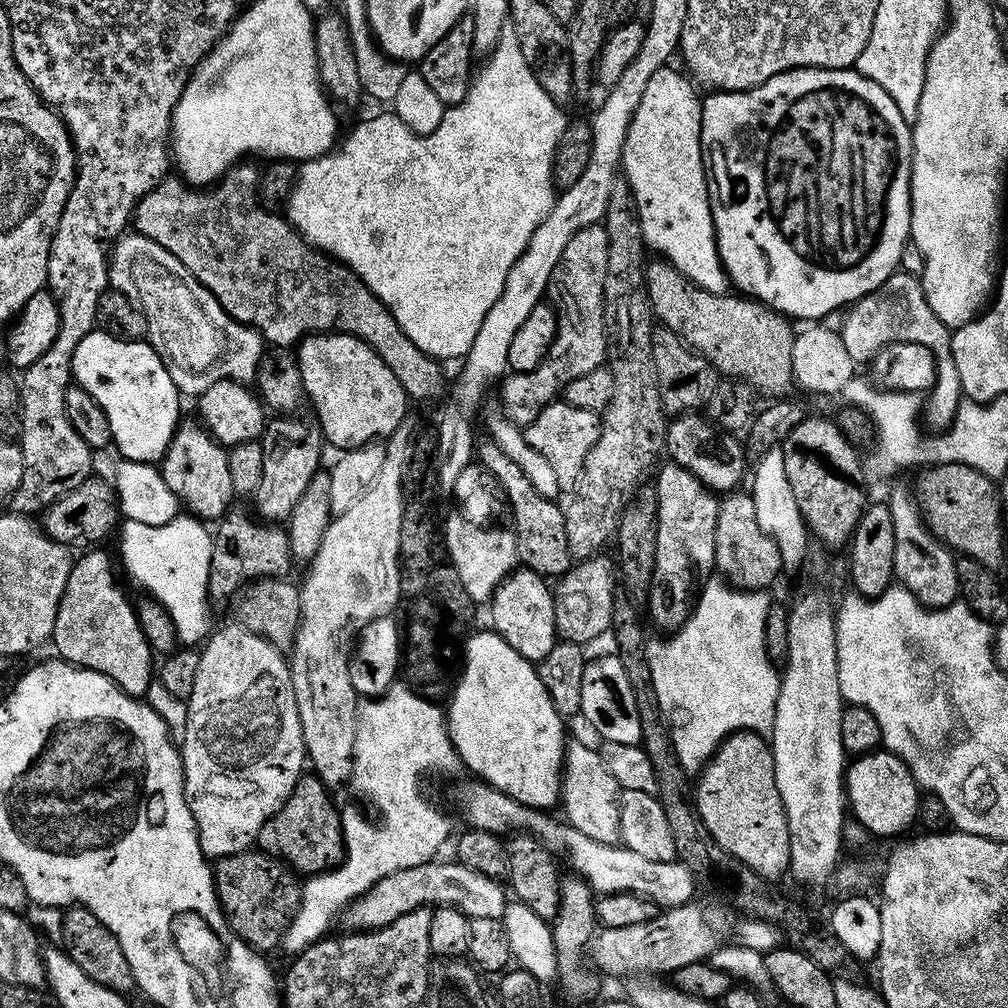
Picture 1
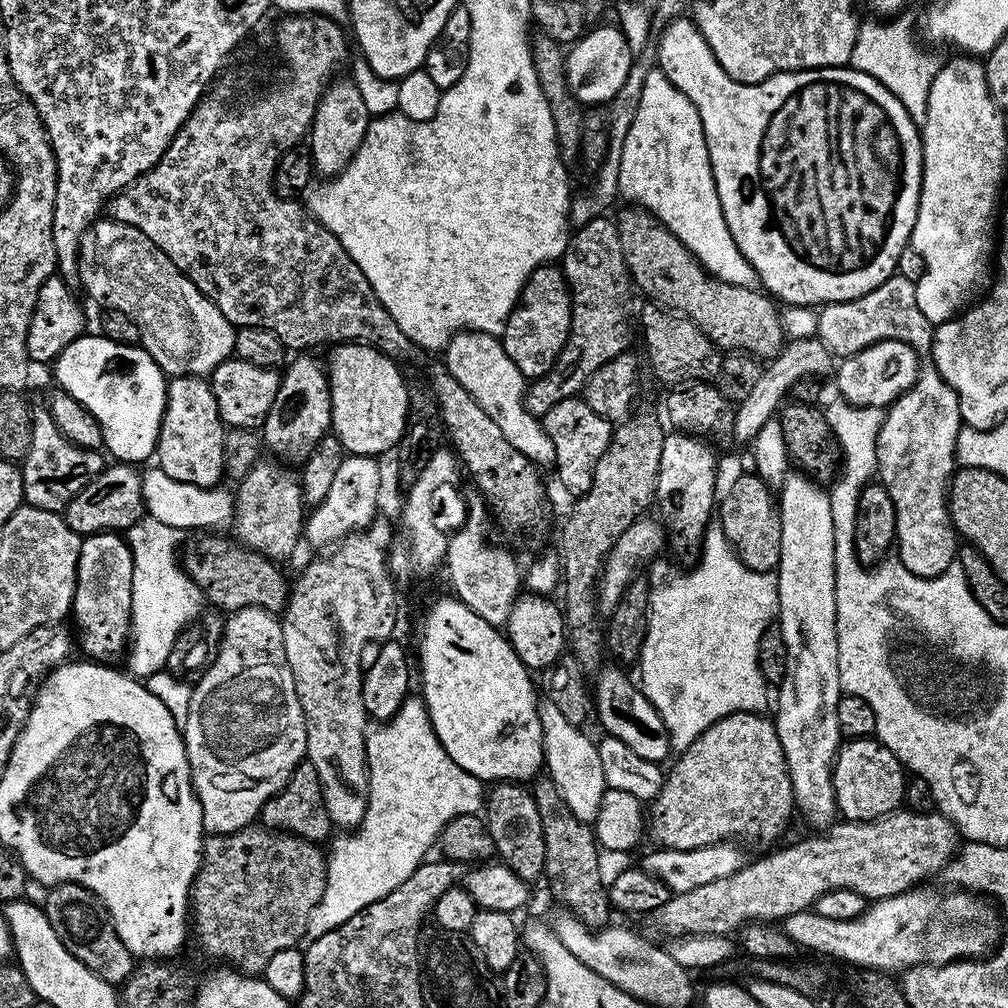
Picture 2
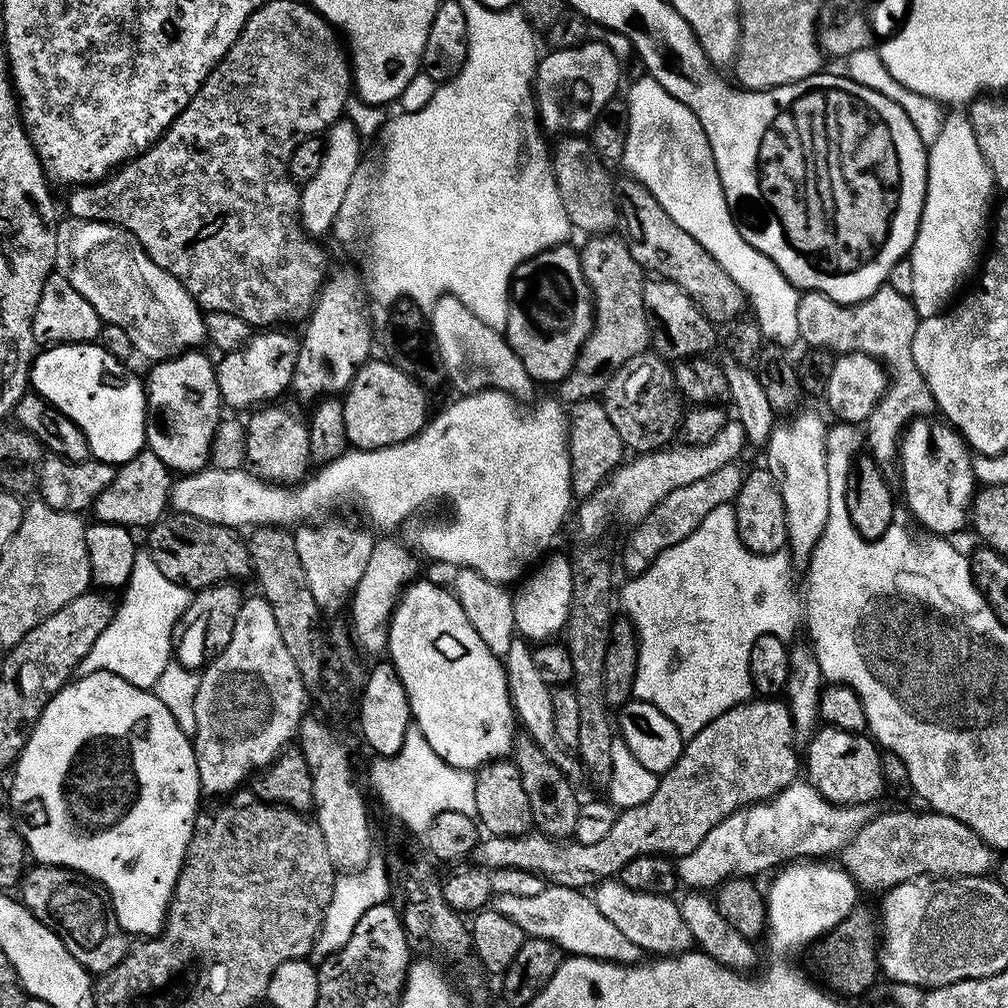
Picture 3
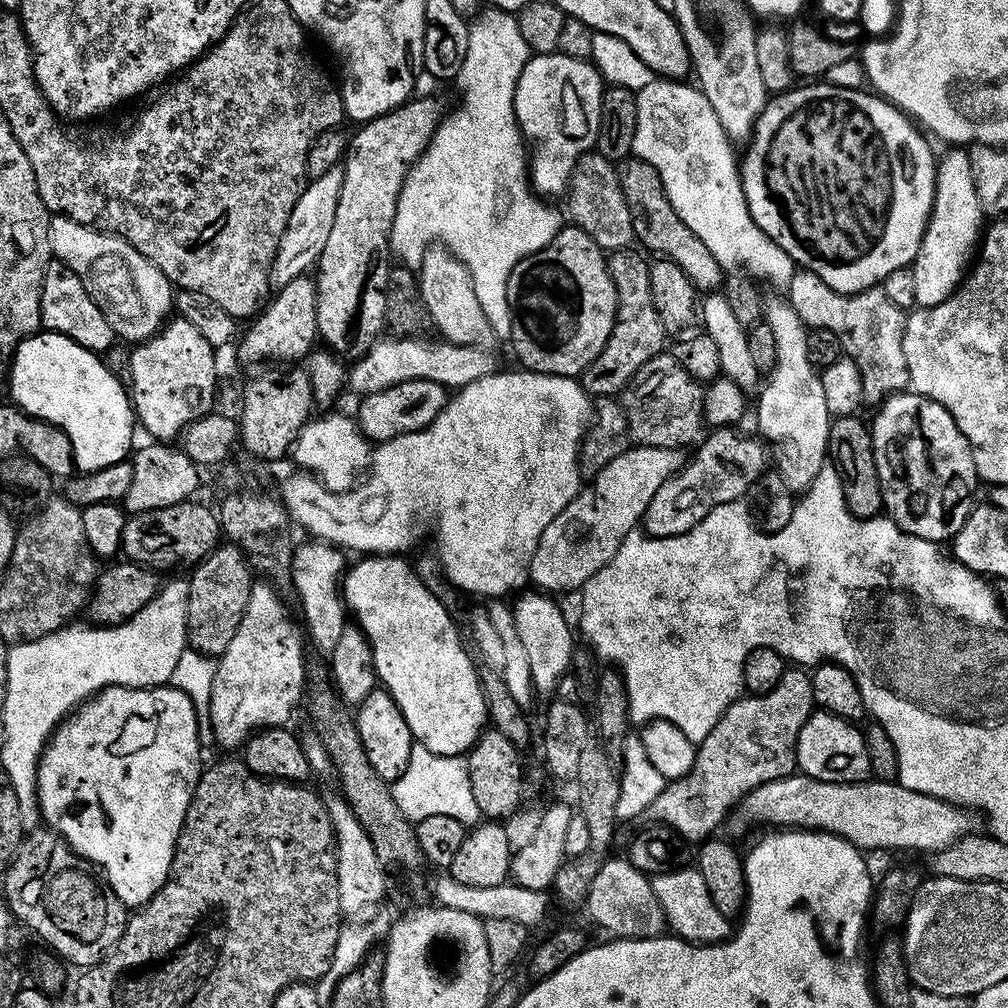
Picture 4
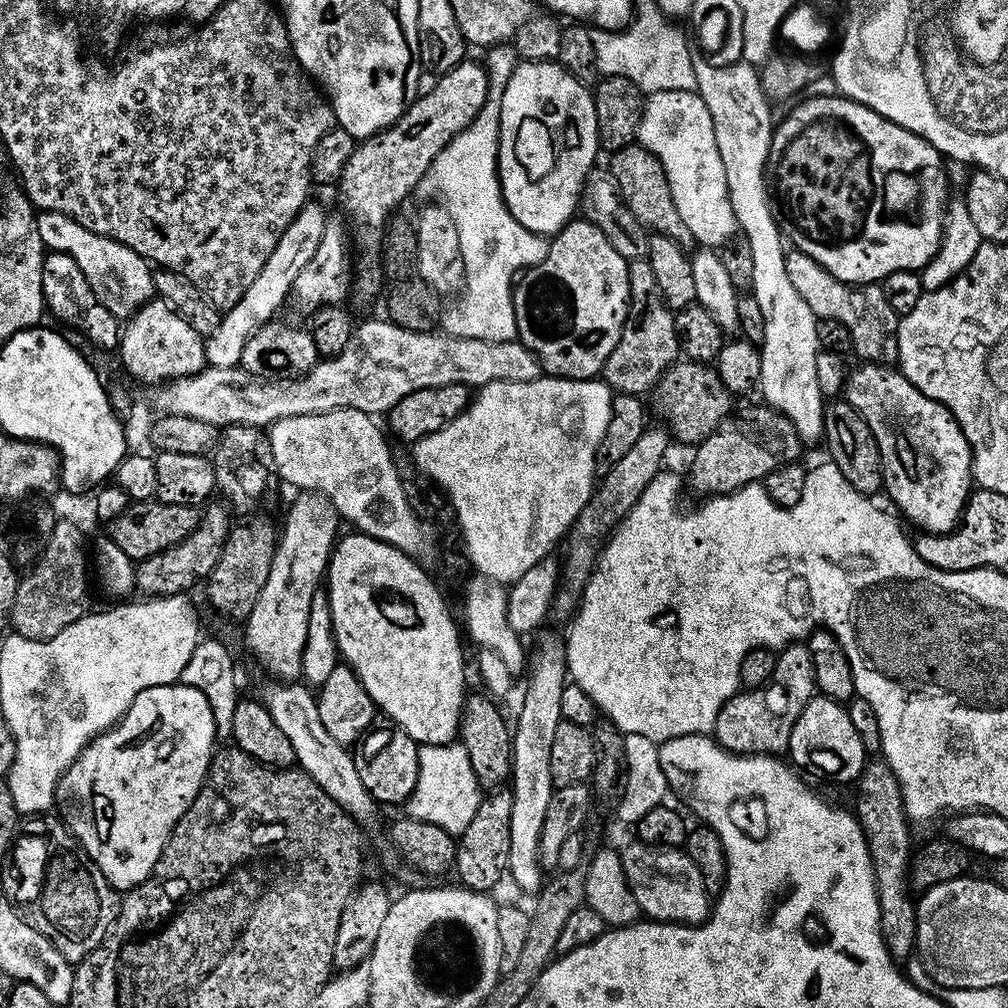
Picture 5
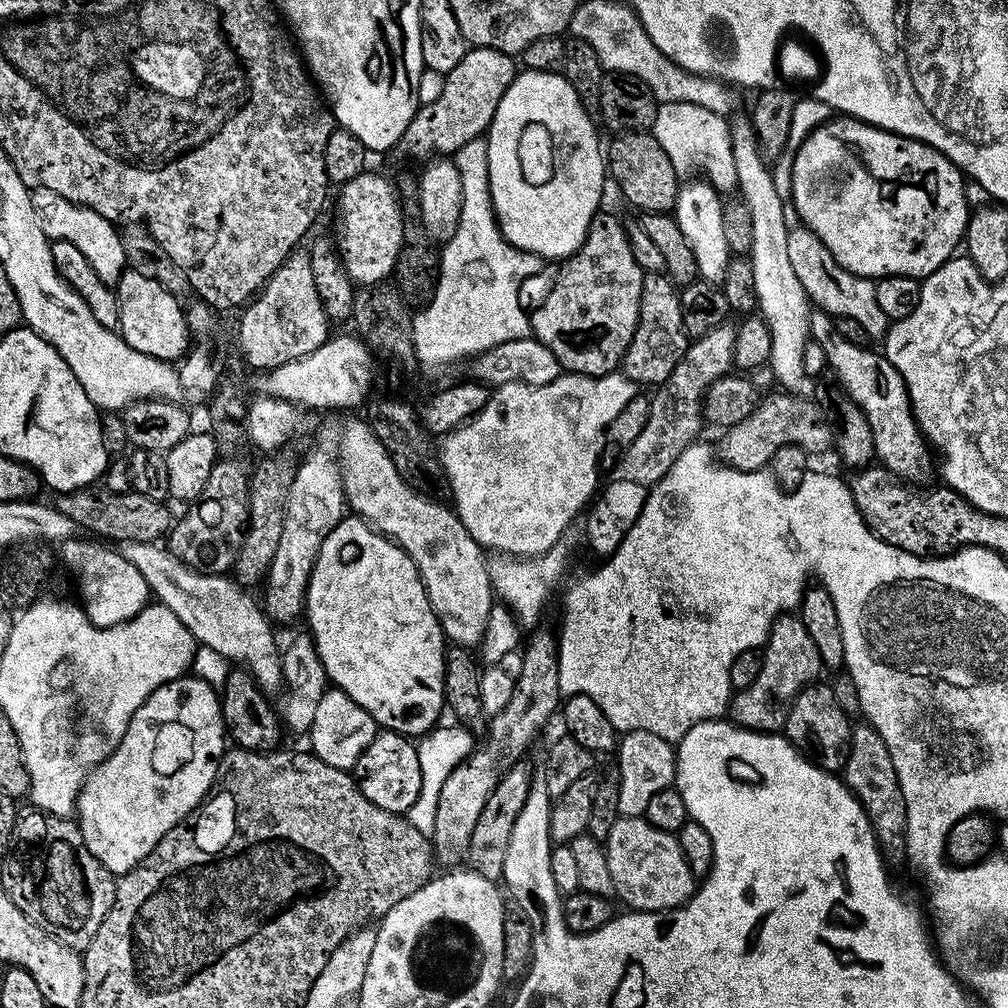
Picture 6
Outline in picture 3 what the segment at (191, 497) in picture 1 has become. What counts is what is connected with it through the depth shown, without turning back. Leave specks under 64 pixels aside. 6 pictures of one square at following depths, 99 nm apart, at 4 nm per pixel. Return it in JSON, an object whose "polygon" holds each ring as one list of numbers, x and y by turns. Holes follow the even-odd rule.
{"polygon":[[189,350,172,356,169,360,153,363,146,375,146,395,148,398,148,416,144,419,144,439,147,451,158,454,162,462,176,474,201,472,209,467,210,446,214,438,214,430,219,426,222,413,222,401,218,390,218,378,214,360,203,356,203,351]]}

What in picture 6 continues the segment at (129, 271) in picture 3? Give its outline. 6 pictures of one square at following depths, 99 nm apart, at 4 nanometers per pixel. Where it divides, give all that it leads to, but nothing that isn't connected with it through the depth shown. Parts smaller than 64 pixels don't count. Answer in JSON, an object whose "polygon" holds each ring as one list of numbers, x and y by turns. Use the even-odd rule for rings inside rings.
{"polygon":[[37,188,32,192,32,205,34,214,38,214,42,234,46,234,49,241,71,242,73,246,78,246,78,250,82,250,86,262,94,266,94,274,98,274,102,282,114,286,120,281,121,274,126,270,126,261,120,241,121,233,113,221,102,218,94,210,83,208,81,204,72,204,66,198,62,198,62,194,54,194,54,190,45,188]]}

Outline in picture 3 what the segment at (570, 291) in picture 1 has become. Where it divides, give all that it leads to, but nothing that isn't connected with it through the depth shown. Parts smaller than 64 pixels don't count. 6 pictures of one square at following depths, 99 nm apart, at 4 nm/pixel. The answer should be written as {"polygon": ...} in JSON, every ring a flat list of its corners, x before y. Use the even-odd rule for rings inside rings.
{"polygon":[[592,234,585,240,588,241,579,249,579,254,582,274,592,288,594,315,592,333,582,346,580,357,558,385,559,399,568,406,599,397,615,372,630,362,630,358,645,352,650,344,648,315,642,302,644,269,634,262,634,254,630,254,619,235]]}

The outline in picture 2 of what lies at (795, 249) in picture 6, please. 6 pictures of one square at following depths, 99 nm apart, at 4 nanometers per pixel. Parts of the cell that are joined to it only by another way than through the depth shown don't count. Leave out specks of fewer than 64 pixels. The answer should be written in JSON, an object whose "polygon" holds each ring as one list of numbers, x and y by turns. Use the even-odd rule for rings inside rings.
{"polygon":[[894,274,882,286,870,290,857,300,845,300,842,304,825,304,819,309,816,322,816,336,833,354,851,354,869,347,878,340,896,339,908,343,920,359,917,378,908,392,889,404,884,412,884,421,878,430,876,439,876,470,879,483,890,494,894,501,894,518,896,519,895,555,910,570,910,574,929,580,942,574,958,560,958,533,952,526,948,513,947,490,949,483,957,471,956,443,962,427,960,419,960,403,956,392,938,374,932,361,932,334,934,326,918,310,916,286,905,276]]}

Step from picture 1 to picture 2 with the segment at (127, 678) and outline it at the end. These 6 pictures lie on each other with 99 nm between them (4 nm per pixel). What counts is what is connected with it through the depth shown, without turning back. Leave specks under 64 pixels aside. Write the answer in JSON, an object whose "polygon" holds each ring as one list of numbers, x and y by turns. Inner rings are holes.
{"polygon":[[95,532,83,537,78,550,77,582,70,620,76,623,74,636,85,657,112,662,130,644,132,631,132,587,134,558,127,539,119,532]]}

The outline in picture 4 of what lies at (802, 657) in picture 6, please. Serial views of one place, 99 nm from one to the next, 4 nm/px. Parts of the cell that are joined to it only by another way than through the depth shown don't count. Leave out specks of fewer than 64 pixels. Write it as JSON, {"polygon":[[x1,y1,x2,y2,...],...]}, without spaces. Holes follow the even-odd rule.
{"polygon":[[785,667,782,678,778,678,778,686,774,686,774,690,741,695,739,700,724,711,722,718,718,718,714,730,710,730,710,734,706,734,704,741,697,747,696,761,692,763,692,769,685,776,679,776,678,779,665,783,662,794,654,798,647,815,652,816,651,819,655,823,672,828,686,841,707,840,717,831,715,828,723,822,724,815,728,811,731,813,749,792,766,782,793,775,797,771,798,734,813,711,811,675,800,668]]}

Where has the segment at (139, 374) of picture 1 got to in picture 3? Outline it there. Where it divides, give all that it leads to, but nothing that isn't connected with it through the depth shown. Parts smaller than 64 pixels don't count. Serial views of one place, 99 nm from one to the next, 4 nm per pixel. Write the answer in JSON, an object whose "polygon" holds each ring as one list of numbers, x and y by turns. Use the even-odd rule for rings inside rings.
{"polygon":[[100,342,54,344,35,353,30,369,30,388,46,398,86,434,91,459,119,466,145,447,144,419,148,398,143,379,131,376]]}

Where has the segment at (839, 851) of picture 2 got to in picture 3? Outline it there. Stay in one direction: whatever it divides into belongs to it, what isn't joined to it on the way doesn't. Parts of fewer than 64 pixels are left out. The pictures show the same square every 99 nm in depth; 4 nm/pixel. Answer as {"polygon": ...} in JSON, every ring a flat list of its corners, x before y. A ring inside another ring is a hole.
{"polygon":[[898,810,877,813,864,824,855,838,842,848,838,860,844,871,852,876,859,889,885,892,902,882,926,878,956,879,984,876,996,862,995,851,987,841,970,829,968,824,923,810]]}

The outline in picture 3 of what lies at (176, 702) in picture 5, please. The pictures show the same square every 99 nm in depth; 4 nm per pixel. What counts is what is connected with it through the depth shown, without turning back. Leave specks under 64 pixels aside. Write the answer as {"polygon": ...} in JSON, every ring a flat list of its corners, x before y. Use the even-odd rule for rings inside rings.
{"polygon":[[84,672,77,675,64,685,61,692,55,692,52,695,50,702,42,710,36,723,32,725,28,733,28,741,25,742,20,757,16,759,12,774,12,784,10,783,8,788,10,811,16,827,20,829,20,837,23,838,24,847,30,853,31,859,33,856,36,864,69,868,72,872,81,872,88,879,95,880,107,892,112,908,116,911,118,922,125,933,133,937,136,935,136,938,157,936,164,928,164,919,168,917,168,904,172,900,172,891,184,865,186,850,190,846,196,814,201,807,202,789,198,778,196,751,192,748,189,733,183,732,178,722,174,722,170,710,166,710,166,706,158,702,155,691,134,686,118,674,109,672]]}

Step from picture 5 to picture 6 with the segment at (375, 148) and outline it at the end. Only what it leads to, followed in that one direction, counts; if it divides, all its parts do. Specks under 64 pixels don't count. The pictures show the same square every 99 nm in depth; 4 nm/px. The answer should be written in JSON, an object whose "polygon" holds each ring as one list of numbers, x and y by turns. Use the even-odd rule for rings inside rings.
{"polygon":[[469,47,462,62,445,75,442,95,435,102,417,108,410,126,402,134,399,151,408,152,412,160,424,162,433,154,455,154,466,142,481,139,492,125,502,94,506,94,516,77,518,64,512,60,515,59,507,52]]}

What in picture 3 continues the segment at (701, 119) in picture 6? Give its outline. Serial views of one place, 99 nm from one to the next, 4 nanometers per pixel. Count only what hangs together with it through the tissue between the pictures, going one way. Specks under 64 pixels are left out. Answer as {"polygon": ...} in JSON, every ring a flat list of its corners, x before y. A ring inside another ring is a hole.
{"polygon":[[644,74,641,77,629,86,626,95,628,133,622,168,628,171,625,173,631,179,642,182,642,186,658,198,658,206,662,206,686,234,698,238,698,242,714,254,714,262,738,282,761,334,773,344,797,343,800,340,798,302,801,293,784,277,782,270,766,258,766,254,754,250,754,246,742,238,732,211,728,209,702,122,698,122,696,115,682,106,674,94,662,90,653,76]]}

